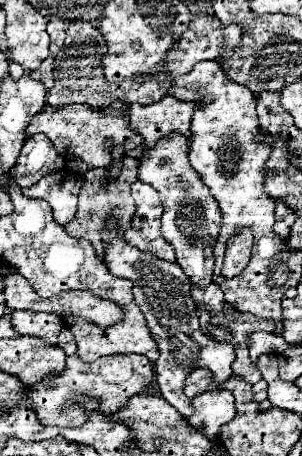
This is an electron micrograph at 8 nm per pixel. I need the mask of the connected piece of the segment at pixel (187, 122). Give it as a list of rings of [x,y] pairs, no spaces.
[[[165,94],[159,102],[141,106],[141,104],[115,104],[105,108],[111,112],[131,112],[131,128],[143,134],[144,142],[136,149],[126,153],[127,156],[139,160],[145,149],[153,148],[161,138],[179,132],[187,140],[191,140],[191,118],[195,112],[195,102],[177,100],[171,94]]]

